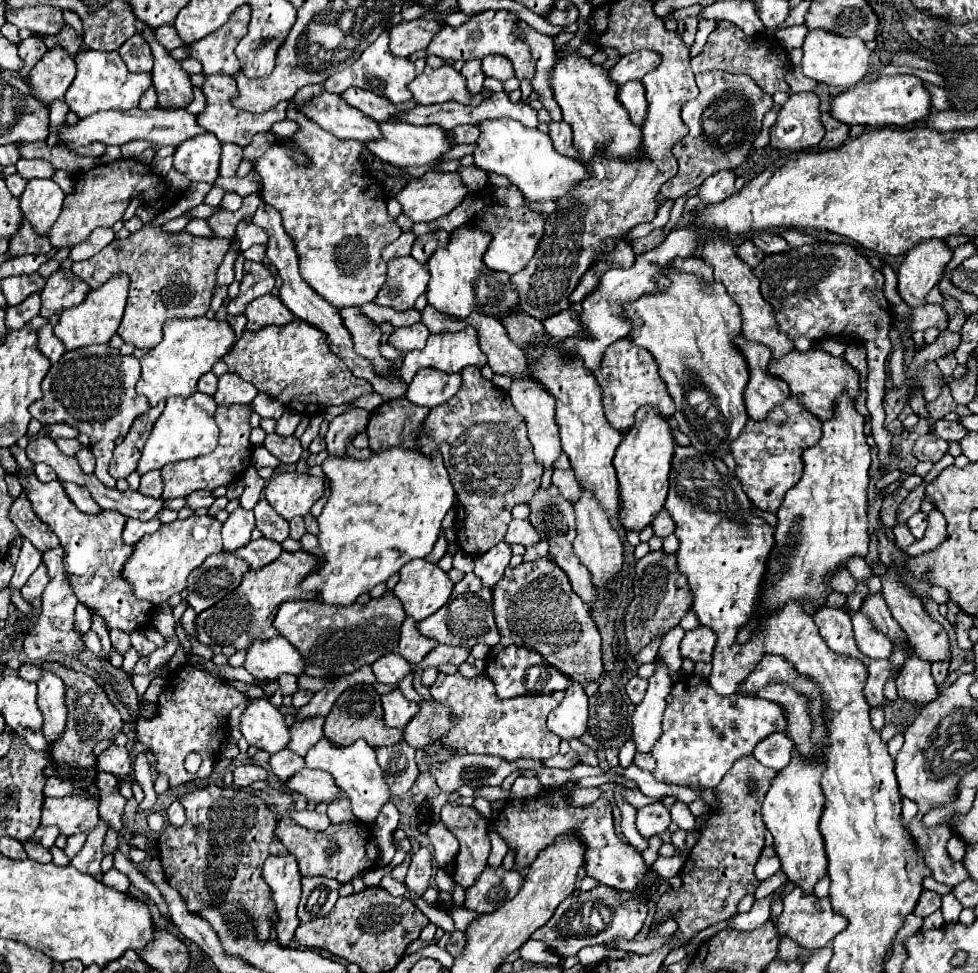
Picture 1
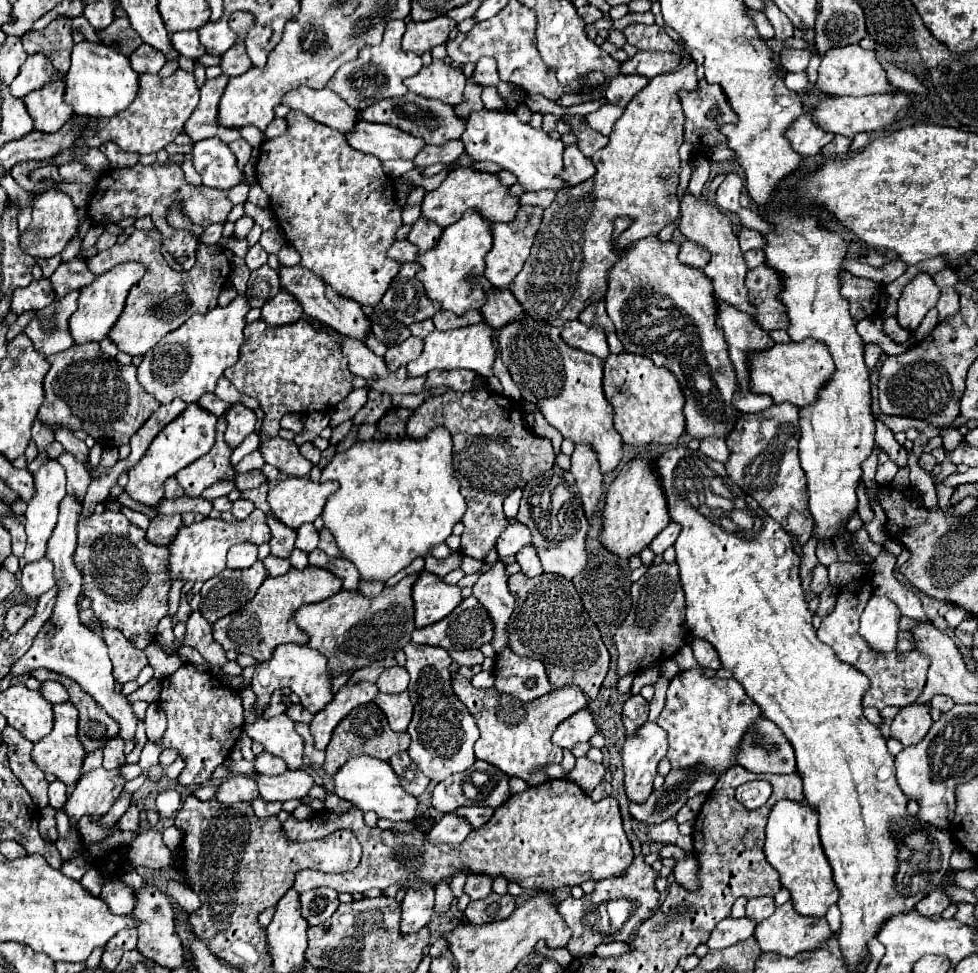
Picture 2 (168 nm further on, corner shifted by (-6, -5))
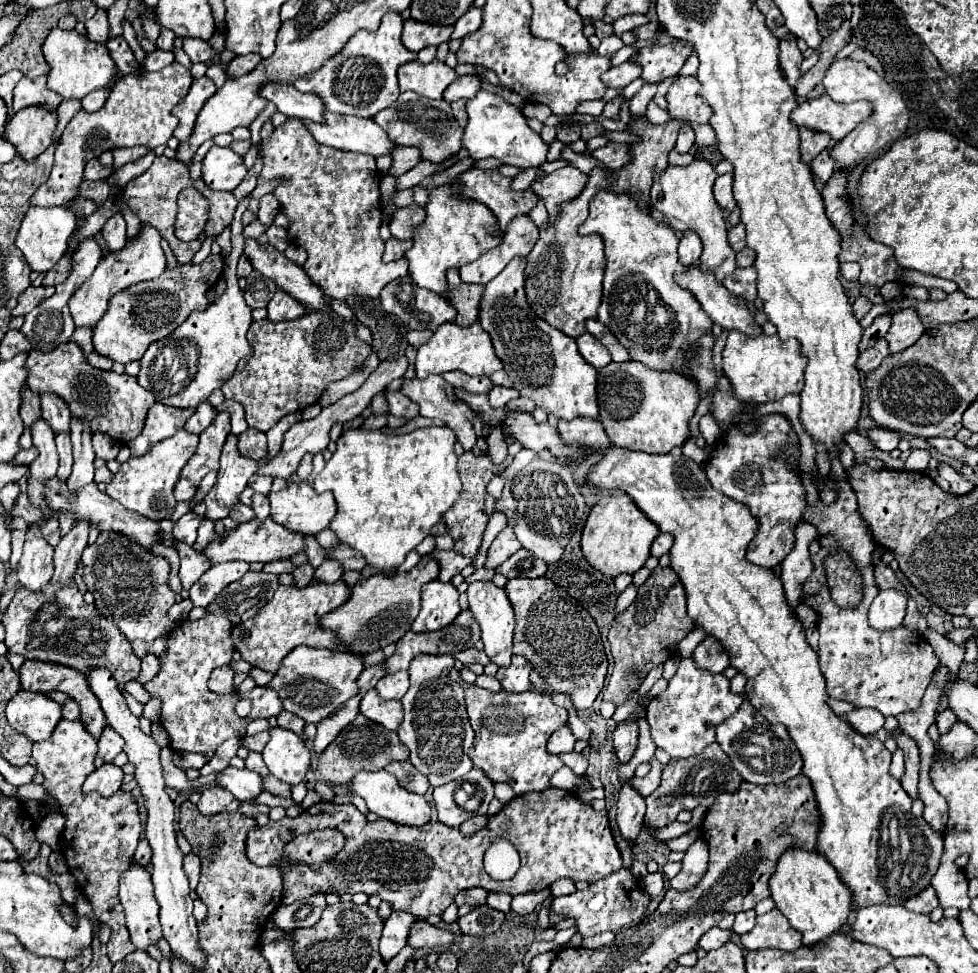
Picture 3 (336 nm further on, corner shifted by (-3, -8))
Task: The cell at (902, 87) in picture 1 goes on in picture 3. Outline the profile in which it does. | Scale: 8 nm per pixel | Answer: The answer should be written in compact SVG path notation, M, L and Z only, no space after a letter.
M827 95L801 103L791 121L795 125L805 125L813 131L825 131L835 141L841 141L847 133L851 133L861 121L869 119L873 113L871 103L855 101L855 103L835 103Z

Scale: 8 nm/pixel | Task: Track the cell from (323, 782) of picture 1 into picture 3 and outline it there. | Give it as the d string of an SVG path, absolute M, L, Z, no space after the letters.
M227 767L225 771L221 771L219 785L231 791L239 801L255 801L261 793L265 793L261 775L235 767Z

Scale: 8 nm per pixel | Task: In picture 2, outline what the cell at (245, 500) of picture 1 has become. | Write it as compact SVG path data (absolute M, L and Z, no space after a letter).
M262 510L253 512L244 520L234 520L234 522L224 522L224 520L212 520L206 518L202 522L194 522L192 526L182 526L176 540L168 546L170 550L170 572L172 580L176 578L188 578L190 582L198 580L210 580L212 576L218 576L226 568L226 552L230 550L232 544L240 542L252 542L256 546L264 544L270 540L270 528L266 514Z

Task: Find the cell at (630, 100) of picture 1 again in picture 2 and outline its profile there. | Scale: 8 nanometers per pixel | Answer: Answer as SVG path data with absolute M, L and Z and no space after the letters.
M620 74L620 76L614 76L610 80L610 84L606 84L606 88L604 88L606 100L610 104L626 108L628 100L632 100L646 84L648 84L648 78L638 76L638 74L630 74L630 76Z

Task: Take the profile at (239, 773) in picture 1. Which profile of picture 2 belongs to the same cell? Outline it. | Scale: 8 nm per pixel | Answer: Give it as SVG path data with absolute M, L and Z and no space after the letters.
M232 776L218 786L214 798L224 806L234 802L252 802L258 798L258 790L250 776Z

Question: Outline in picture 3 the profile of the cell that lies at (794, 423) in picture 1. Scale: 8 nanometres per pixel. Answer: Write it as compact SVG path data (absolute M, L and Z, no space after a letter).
M769 413L759 417L759 427L751 435L741 435L743 431L727 431L711 459L703 465L709 483L723 491L723 495L741 501L759 519L759 533L747 549L747 559L761 567L777 567L795 547L795 527L803 521L805 511L805 487L799 481L799 473L779 457L787 447L799 445L799 435L795 433L791 421L781 413Z

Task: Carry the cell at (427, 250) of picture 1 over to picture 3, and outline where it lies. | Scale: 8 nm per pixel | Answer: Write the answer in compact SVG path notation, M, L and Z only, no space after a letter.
M411 205L405 209L397 209L391 217L389 229L391 235L395 239L411 239L411 235L415 235L415 227L419 227L419 223L423 223L425 219L425 211L419 205Z

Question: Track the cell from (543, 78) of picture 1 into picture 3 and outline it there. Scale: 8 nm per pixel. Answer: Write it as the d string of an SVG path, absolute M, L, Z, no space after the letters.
M607 143L605 147L599 147L599 151L595 151L595 159L609 169L621 169L629 159L629 149L625 147L625 143Z

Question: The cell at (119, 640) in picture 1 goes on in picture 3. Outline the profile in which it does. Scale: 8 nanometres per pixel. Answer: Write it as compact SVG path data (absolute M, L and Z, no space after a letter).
M47 583L35 593L21 587L17 589L1 623L7 631L7 649L23 655L25 659L53 661L77 671L87 671L89 667L107 667L121 685L137 679L141 671L141 659L133 655L123 633L115 627L115 623L105 621L95 605L85 605L83 593L77 587L59 587Z

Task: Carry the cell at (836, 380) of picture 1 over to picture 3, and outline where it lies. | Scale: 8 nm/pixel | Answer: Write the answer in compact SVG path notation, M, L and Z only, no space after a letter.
M731 331L723 351L723 371L735 385L735 397L745 403L767 403L781 401L789 393L799 393L803 389L807 359L799 351L797 339L781 341L777 335L767 337L747 337L741 331Z

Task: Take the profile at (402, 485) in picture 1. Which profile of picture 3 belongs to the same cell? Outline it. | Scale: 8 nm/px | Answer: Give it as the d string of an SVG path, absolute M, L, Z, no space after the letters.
M427 427L407 435L383 435L381 431L363 429L345 431L337 441L337 451L312 486L315 491L331 489L335 495L337 513L335 519L331 519L329 529L335 531L341 543L359 551L369 567L379 573L395 573L407 553L431 535L431 529L443 521L443 515L455 505L455 499L459 499L461 479L457 471L457 455L453 451L455 441L457 437L449 427Z

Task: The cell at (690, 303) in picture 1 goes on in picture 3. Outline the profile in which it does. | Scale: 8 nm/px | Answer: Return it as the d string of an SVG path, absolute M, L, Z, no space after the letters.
M599 191L599 193L591 199L591 213L589 213L587 221L579 227L579 233L581 233L581 235L583 235L583 233L599 233L599 235L603 237L603 241L605 241L605 259L607 259L607 267L605 267L605 279L603 279L603 301L601 301L599 317L597 317L597 319L617 337L617 341L629 351L629 355L631 355L635 361L643 363L643 365L649 367L649 369L657 369L657 371L677 371L677 373L683 373L685 377L691 377L691 375L689 375L689 367L691 367L691 363L693 363L693 359L695 359L695 347L699 347L699 339L701 339L703 335L711 335L711 325L713 325L713 321L703 313L699 301L697 301L687 289L681 289L681 287L675 283L675 275L681 275L687 267L683 267L683 265L679 263L679 259L677 259L677 243L679 243L679 239L677 239L677 235L673 233L673 229L671 229L669 225L665 225L665 223L657 223L647 211L637 209L637 203L635 203L629 195L615 195L615 193L609 193L609 191Z

